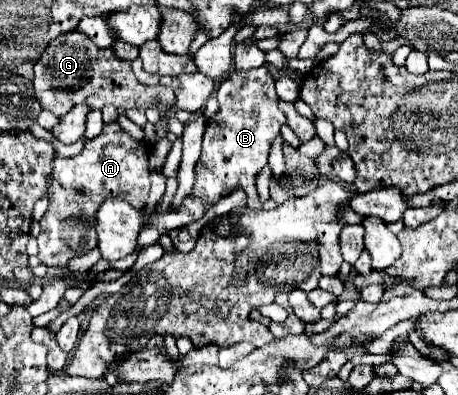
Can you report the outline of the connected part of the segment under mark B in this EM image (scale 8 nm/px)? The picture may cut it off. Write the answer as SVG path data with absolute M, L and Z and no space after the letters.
M261 66L257 70L233 70L221 82L217 90L219 112L207 122L207 128L205 128L203 152L195 166L193 192L183 200L183 206L179 212L173 212L173 214L155 212L151 216L149 224L139 234L137 250L143 250L149 244L157 242L157 238L165 232L197 222L199 218L205 216L207 206L219 202L227 190L237 186L241 186L248 195L248 206L251 209L256 211L263 209L263 203L257 195L256 176L267 164L269 148L275 136L279 134L281 126L285 124L285 114L277 106L277 94L275 94L273 82L275 78L271 76L267 66Z

